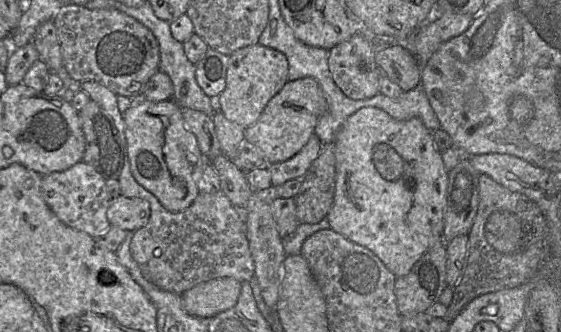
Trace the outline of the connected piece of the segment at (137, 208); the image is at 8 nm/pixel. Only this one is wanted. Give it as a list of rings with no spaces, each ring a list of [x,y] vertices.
[[[120,195],[111,199],[107,218],[110,226],[135,231],[148,223],[150,213],[150,205],[146,200]]]

